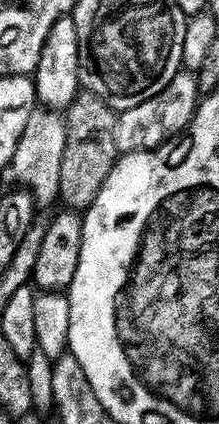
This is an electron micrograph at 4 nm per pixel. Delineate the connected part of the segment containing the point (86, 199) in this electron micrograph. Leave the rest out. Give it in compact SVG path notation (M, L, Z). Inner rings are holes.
M83 90L80 91L78 96L73 98L71 107L66 109L65 119L67 122L67 133L65 134L65 154L61 154L61 182L59 183L59 194L58 199L60 201L64 200L66 207L71 210L86 210L88 206L95 201L97 194L101 190L101 186L105 182L105 178L109 178L109 170L114 166L117 157L120 155L120 150L114 142L114 128L117 113L114 108L110 108L108 104L101 98L97 98L92 92Z

